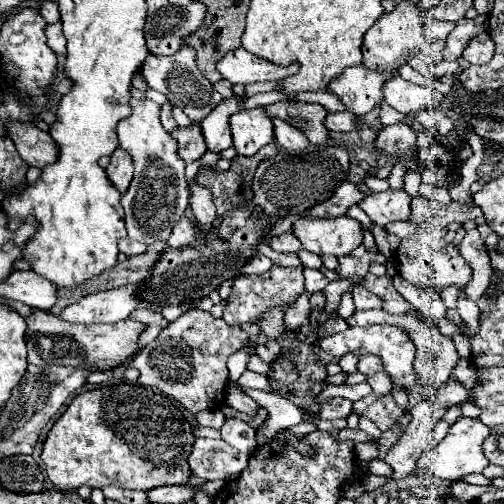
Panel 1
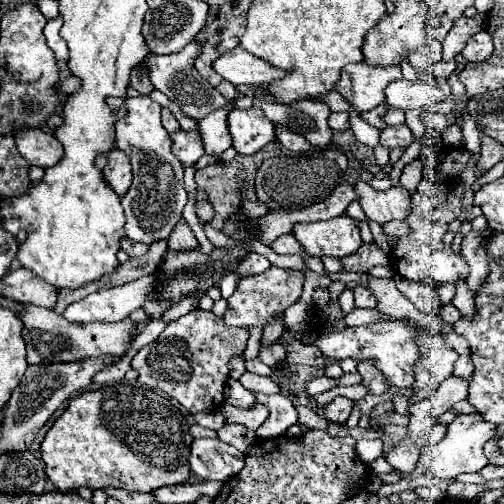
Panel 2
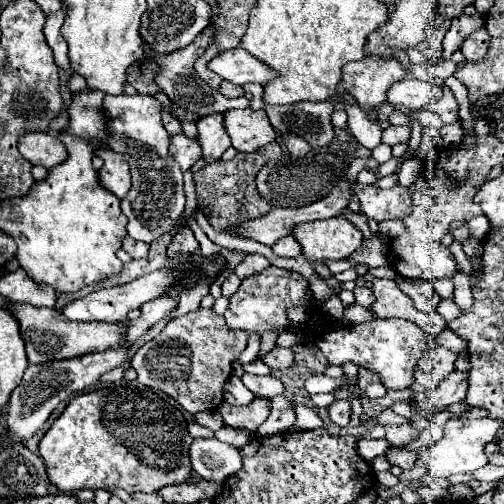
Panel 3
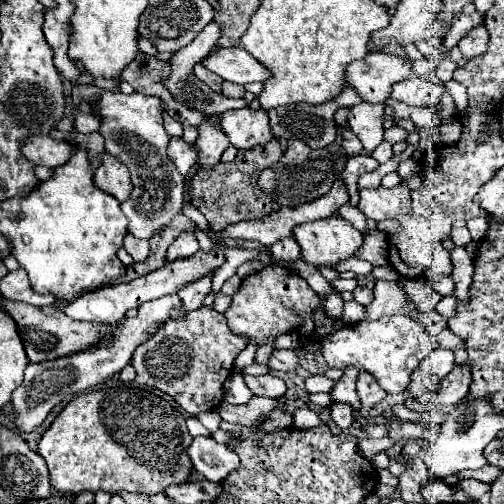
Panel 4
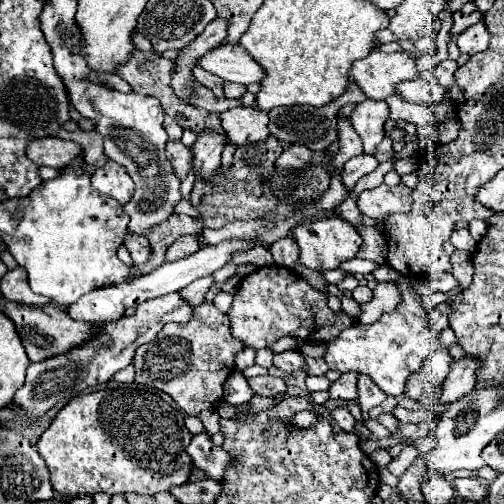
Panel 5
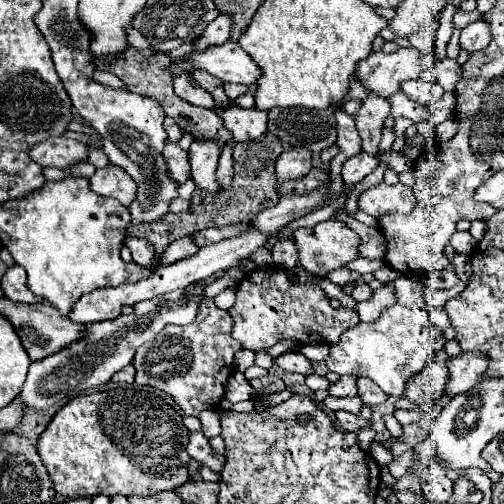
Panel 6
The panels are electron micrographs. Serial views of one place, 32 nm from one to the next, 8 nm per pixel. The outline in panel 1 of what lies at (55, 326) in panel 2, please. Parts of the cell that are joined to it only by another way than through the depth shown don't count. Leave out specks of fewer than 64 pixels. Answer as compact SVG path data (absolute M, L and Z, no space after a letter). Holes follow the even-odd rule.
M34 310L26 320L26 344L28 344L28 364L34 366L88 366L92 372L108 372L138 354L138 338L148 328L132 318L120 324L68 324L50 312Z

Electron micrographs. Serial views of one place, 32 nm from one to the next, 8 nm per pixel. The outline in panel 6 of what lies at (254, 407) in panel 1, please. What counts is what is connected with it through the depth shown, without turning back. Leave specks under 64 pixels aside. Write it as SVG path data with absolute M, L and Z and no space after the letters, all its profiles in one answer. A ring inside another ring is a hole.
M234 370L232 376L226 380L226 394L224 394L224 398L226 398L228 402L236 404L236 402L252 400L254 396L256 396L256 392L254 392L254 388L250 386L250 382L244 378L244 374L238 372L238 370Z

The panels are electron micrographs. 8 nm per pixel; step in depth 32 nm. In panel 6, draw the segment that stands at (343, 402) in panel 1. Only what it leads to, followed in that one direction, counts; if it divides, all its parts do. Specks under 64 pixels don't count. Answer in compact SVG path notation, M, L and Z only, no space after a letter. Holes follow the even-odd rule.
M338 410L338 412L334 412L334 416L336 416L336 422L340 424L340 428L344 428L348 432L358 432L362 426L368 426L368 422L364 418L354 416L346 410Z

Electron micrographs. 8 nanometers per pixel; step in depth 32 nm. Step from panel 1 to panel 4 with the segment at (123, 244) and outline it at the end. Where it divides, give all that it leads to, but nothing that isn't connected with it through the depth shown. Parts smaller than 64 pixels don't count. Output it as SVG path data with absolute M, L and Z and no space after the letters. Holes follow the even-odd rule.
M126 234L124 236L124 250L134 258L134 262L140 262L140 260L146 260L148 258L148 250L150 250L150 244L148 240L136 240L134 236Z

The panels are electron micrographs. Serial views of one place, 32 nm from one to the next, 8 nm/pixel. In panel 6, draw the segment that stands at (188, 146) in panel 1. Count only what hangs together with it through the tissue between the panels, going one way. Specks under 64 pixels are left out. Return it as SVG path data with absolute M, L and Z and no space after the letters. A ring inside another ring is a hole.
M166 142L164 148L164 160L168 162L168 168L172 176L176 176L176 182L182 184L190 176L190 162L188 162L188 150L180 148L180 144Z

